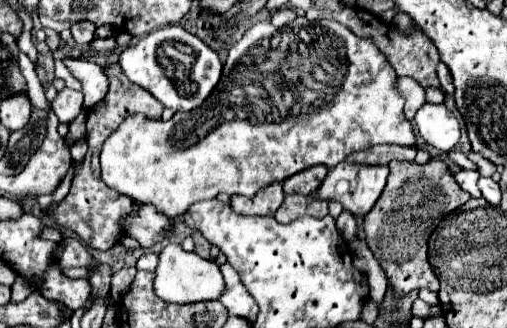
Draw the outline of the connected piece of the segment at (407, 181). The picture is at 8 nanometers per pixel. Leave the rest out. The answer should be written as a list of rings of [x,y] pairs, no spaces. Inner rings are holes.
[[[432,159],[426,165],[418,165],[418,163],[410,163],[410,161],[408,163],[392,161],[388,167],[390,167],[390,175],[388,175],[386,187],[384,187],[380,199],[376,201],[376,205],[372,207],[372,211],[364,215],[364,233],[366,233],[368,247],[370,247],[372,255],[376,257],[376,261],[380,263],[380,267],[384,269],[386,279],[392,285],[396,299],[404,297],[406,293],[410,293],[414,289],[430,289],[430,291],[438,293],[438,277],[434,275],[434,271],[428,263],[428,239],[430,239],[432,231],[436,229],[436,225],[448,213],[452,213],[454,209],[464,205],[470,199],[470,195],[462,193],[460,185],[454,181],[452,173],[440,159]]]

